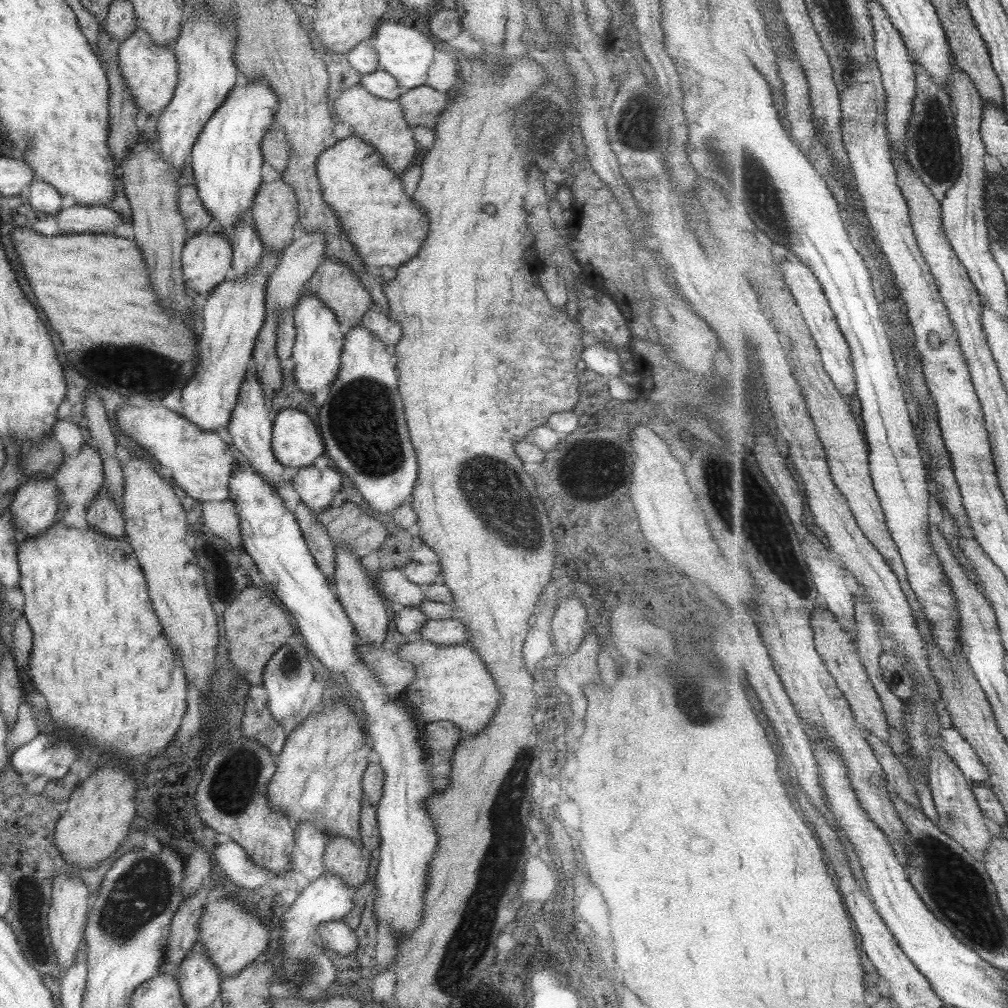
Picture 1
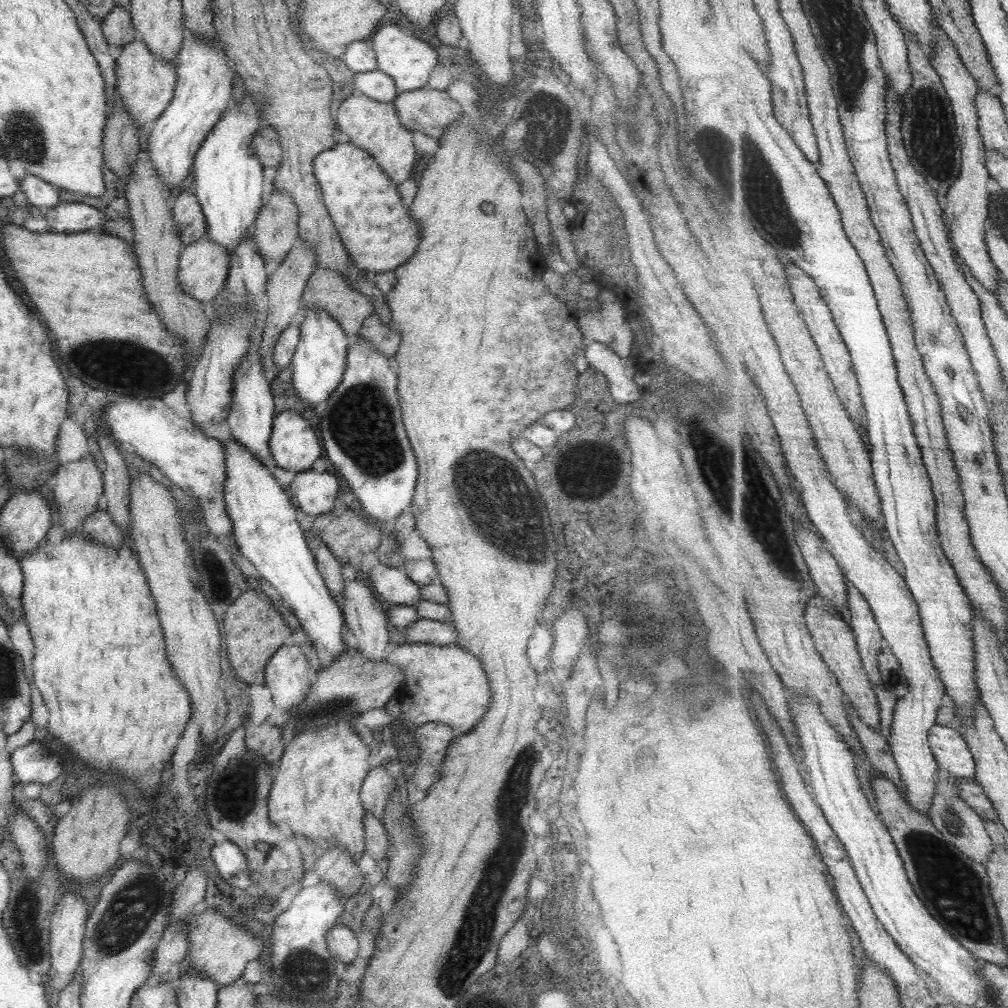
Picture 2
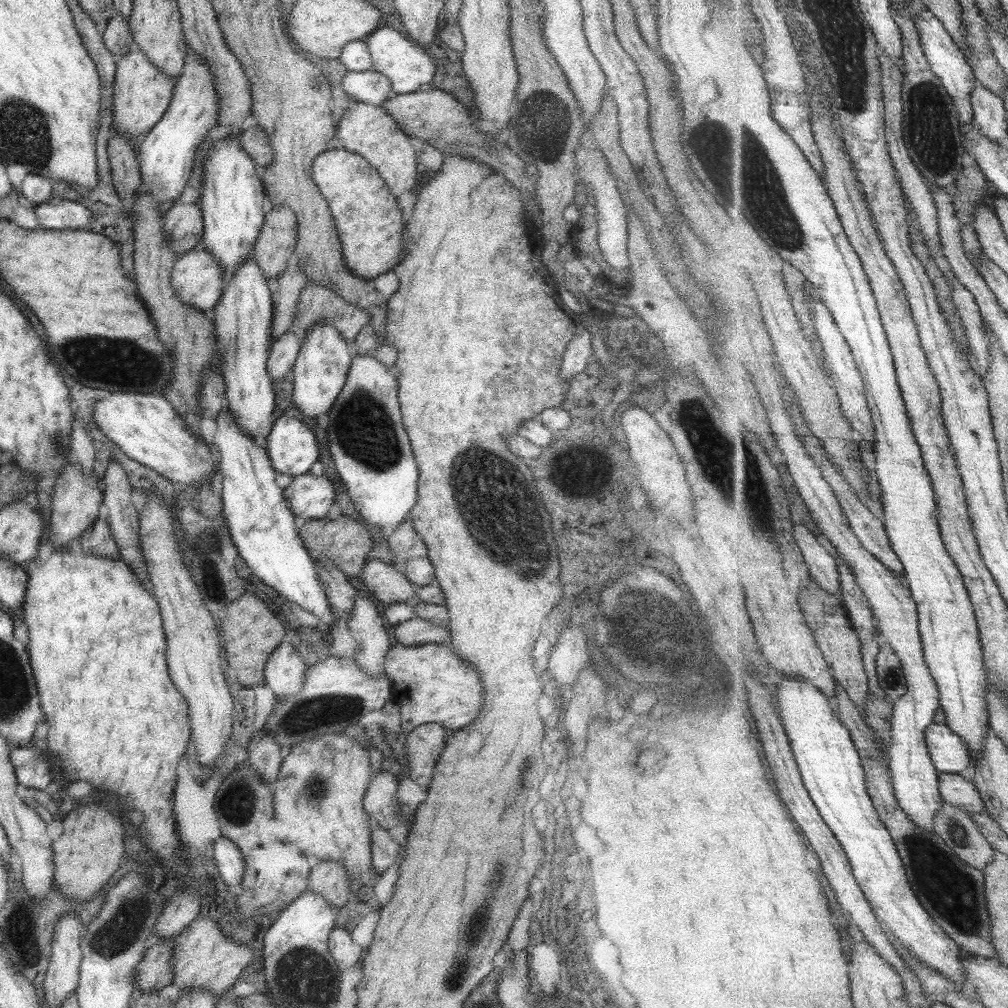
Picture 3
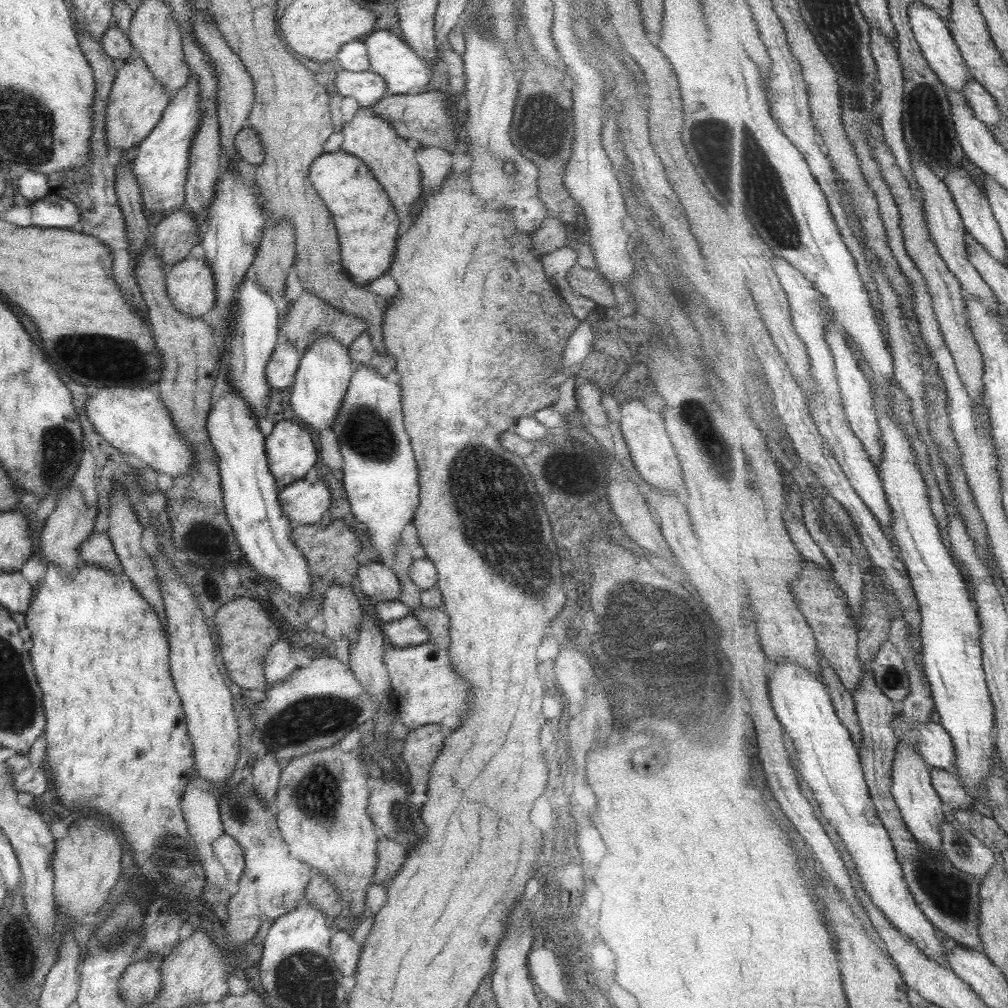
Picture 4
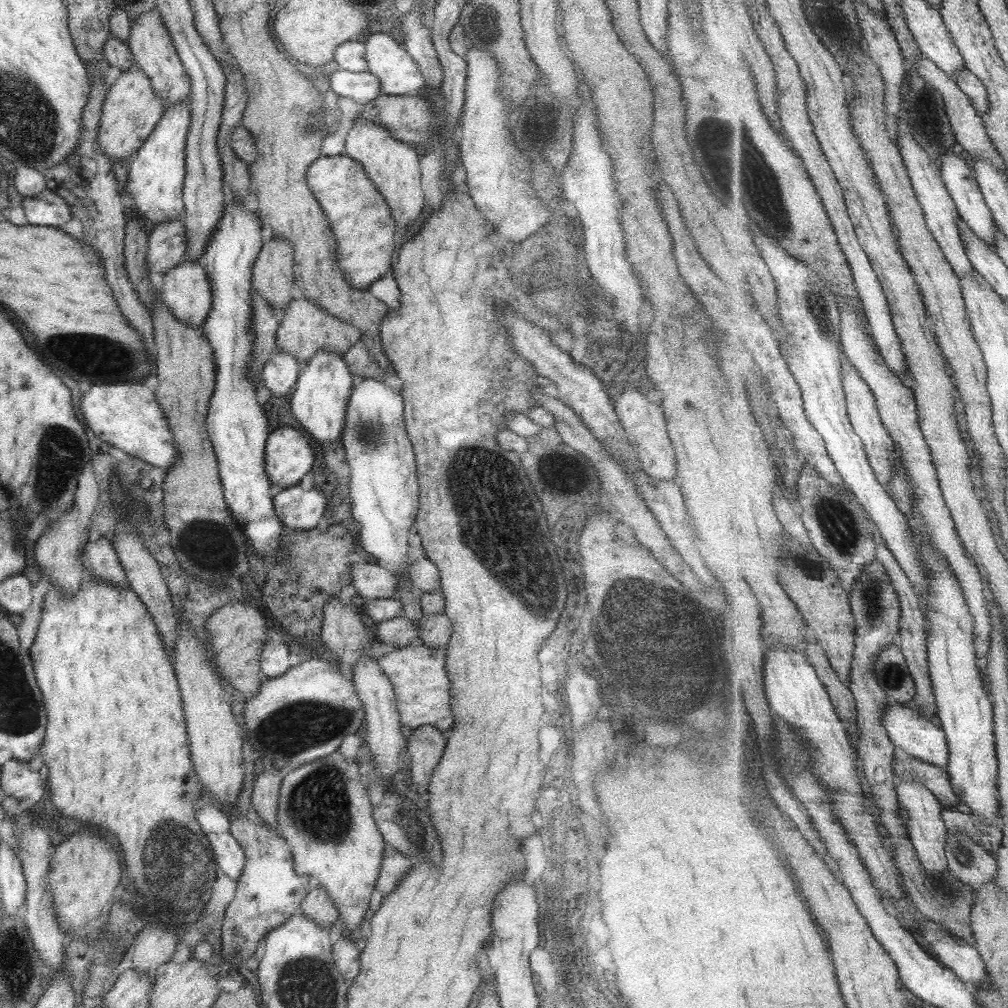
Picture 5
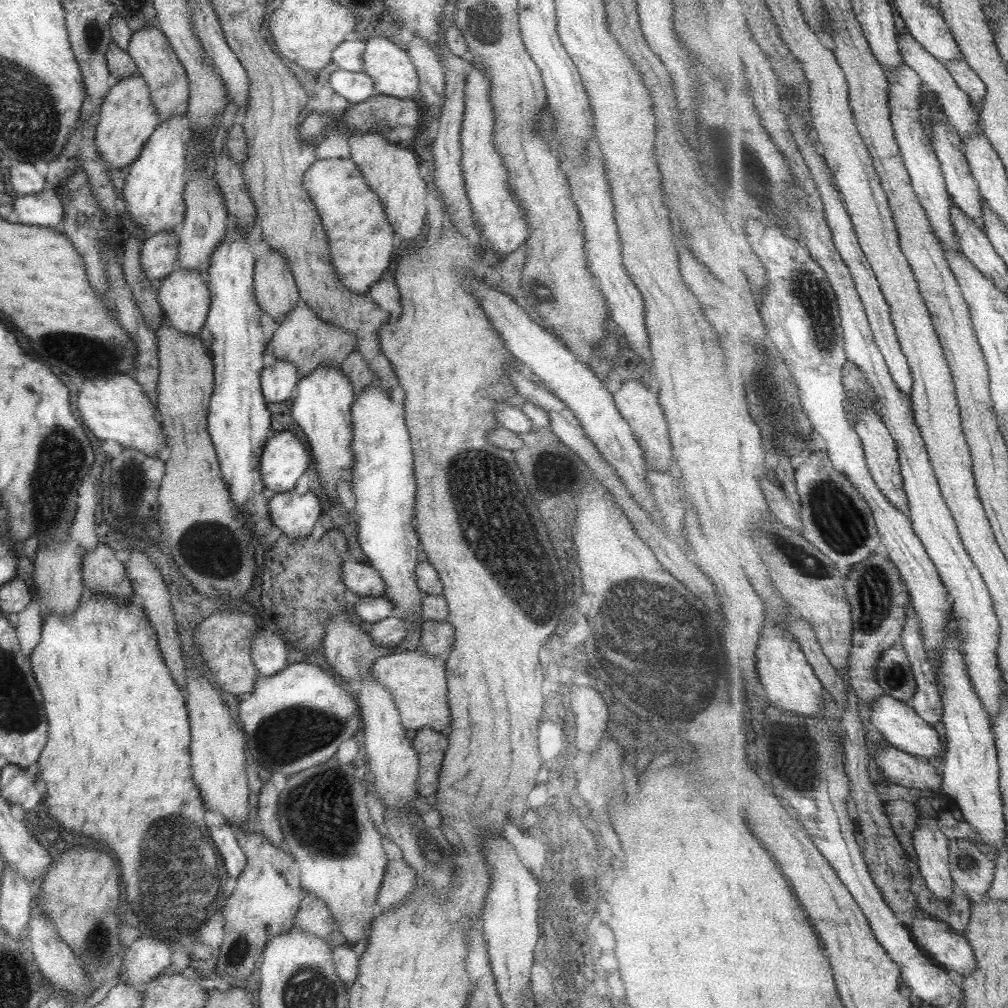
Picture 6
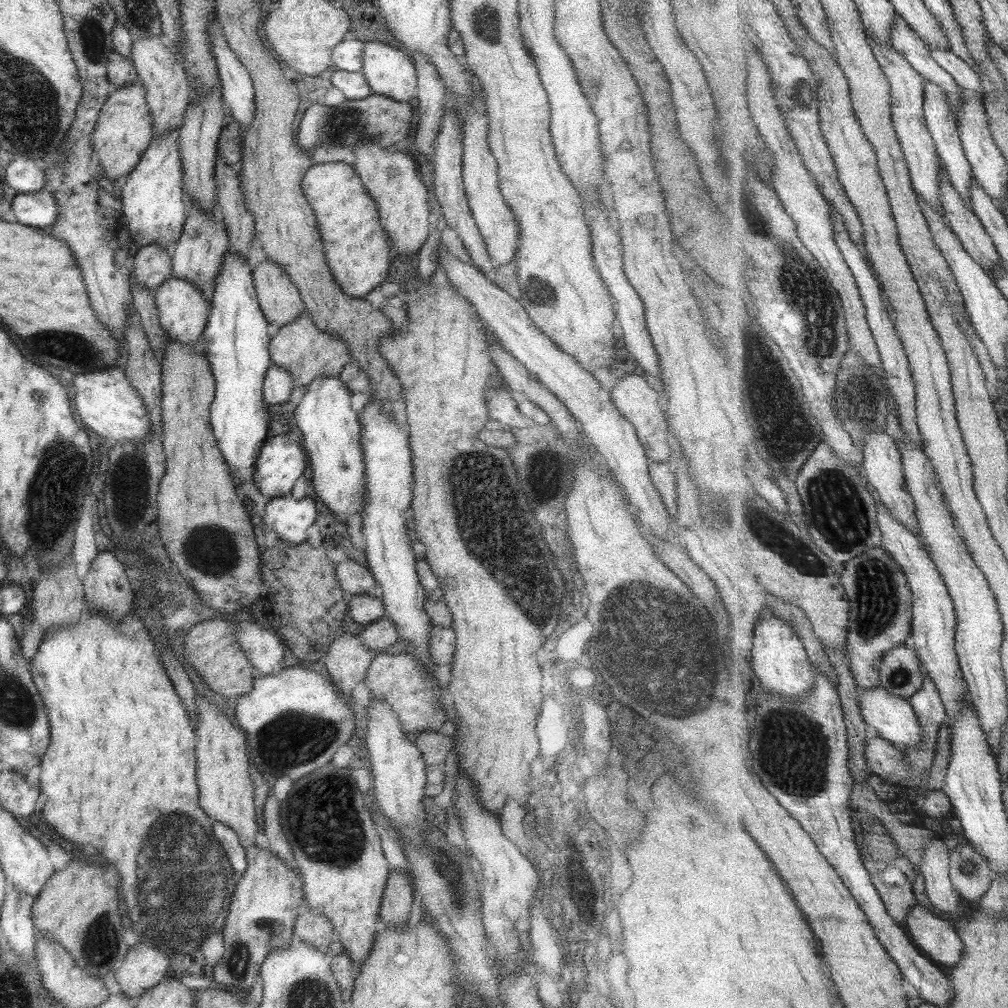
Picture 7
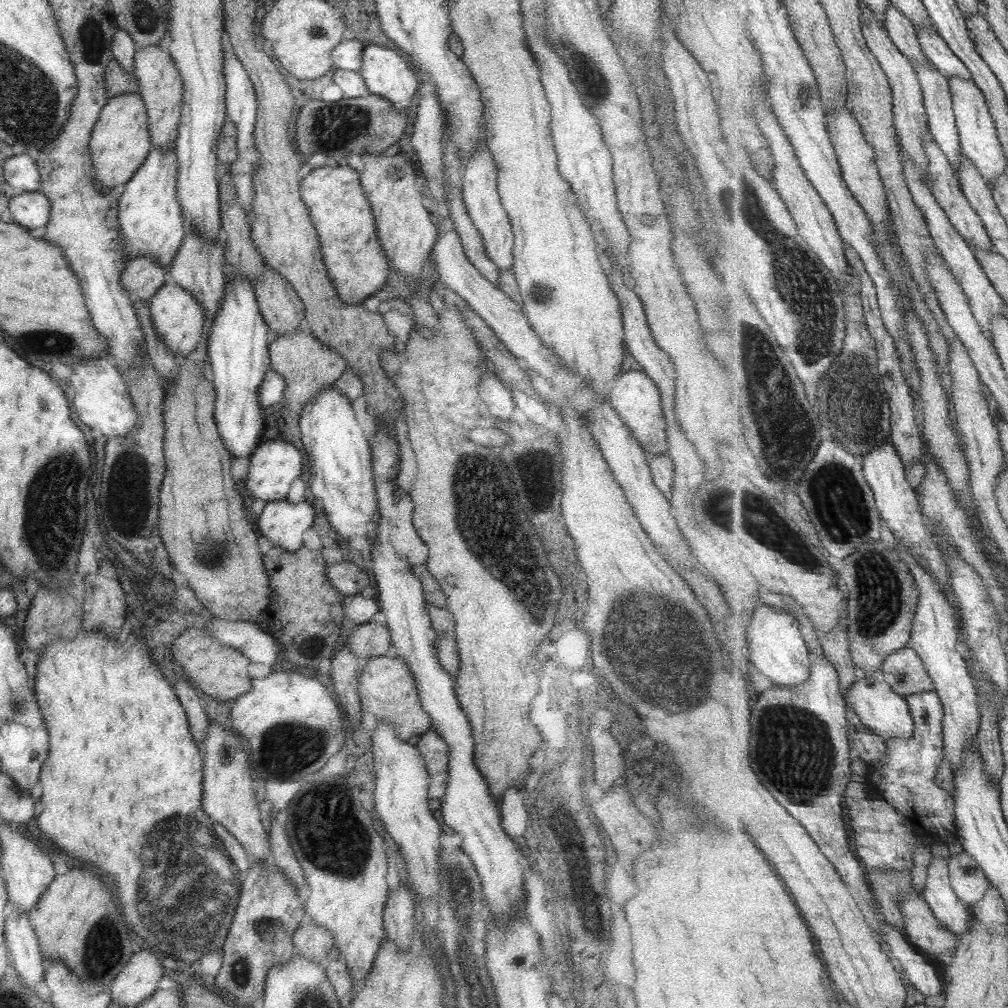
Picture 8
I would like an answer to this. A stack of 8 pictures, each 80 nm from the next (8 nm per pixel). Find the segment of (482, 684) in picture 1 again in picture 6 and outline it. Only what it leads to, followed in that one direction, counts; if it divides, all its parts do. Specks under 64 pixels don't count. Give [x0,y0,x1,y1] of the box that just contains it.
[370,648,450,732]

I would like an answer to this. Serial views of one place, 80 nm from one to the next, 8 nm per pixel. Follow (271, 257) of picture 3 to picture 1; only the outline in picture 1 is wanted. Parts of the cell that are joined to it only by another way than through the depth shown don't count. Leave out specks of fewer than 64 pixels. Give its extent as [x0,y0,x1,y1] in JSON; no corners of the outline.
[249,179,298,252]

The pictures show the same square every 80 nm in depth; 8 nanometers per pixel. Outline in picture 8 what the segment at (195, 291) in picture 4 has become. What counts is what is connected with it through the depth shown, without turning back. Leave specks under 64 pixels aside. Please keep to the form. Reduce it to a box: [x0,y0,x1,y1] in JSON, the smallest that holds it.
[147,281,204,357]

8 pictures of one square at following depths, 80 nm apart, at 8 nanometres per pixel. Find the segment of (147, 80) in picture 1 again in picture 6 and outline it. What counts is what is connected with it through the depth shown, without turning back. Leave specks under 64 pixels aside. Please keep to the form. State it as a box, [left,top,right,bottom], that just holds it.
[93,76,158,169]

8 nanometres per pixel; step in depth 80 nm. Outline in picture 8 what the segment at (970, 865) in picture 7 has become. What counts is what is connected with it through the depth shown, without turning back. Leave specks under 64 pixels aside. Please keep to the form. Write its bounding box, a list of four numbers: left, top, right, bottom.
[949,851,991,906]

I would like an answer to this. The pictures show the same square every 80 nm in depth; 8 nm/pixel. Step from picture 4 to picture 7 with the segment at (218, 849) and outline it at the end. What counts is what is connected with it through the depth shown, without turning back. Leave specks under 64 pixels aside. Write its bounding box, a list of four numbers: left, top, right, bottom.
[211,821,246,876]

